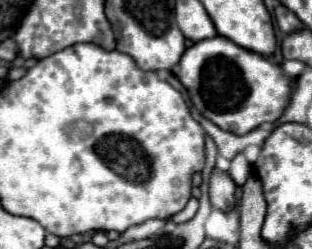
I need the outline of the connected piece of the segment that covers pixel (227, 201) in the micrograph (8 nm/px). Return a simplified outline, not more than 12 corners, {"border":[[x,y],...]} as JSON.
{"border":[[213,169],[209,179],[211,205],[221,211],[235,207],[233,179]]}

